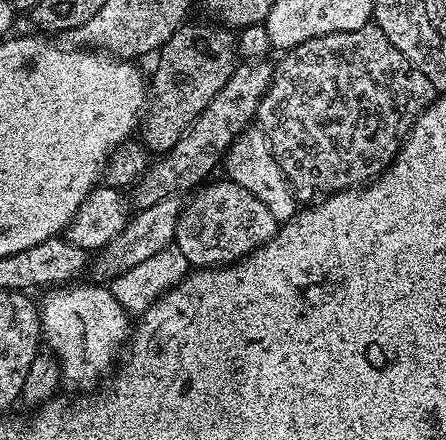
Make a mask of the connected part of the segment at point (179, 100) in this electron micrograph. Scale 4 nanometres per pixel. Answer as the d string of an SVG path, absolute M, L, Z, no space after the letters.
M185 22L174 34L160 46L156 63L156 72L150 75L150 102L142 116L138 128L138 139L149 152L165 153L174 148L181 140L190 125L194 124L204 109L216 97L238 64L238 39L229 28L215 22Z

